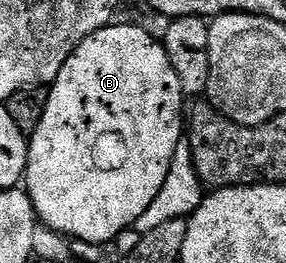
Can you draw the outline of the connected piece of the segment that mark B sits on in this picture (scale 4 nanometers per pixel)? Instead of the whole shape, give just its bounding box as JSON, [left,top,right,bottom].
[26,23,186,247]

